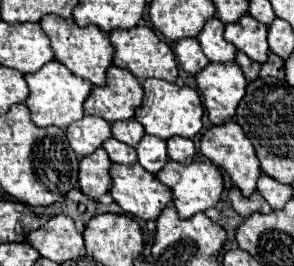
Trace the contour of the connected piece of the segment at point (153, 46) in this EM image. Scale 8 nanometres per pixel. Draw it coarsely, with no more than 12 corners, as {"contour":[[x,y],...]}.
{"contour":[[148,26],[114,30],[114,66],[174,82],[168,42]]}

